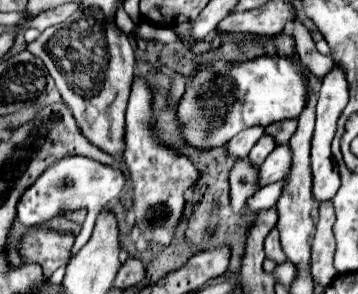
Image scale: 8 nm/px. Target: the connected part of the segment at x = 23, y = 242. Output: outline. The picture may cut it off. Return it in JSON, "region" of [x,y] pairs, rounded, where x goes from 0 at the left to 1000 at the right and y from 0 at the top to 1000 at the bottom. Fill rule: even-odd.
{"region":[[[112,769],[89,776],[73,803],[61,803],[50,823],[56,878],[67,898],[106,891],[128,946],[140,946],[151,918],[162,918],[196,884],[212,810],[201,789],[162,789],[151,776]]]}

